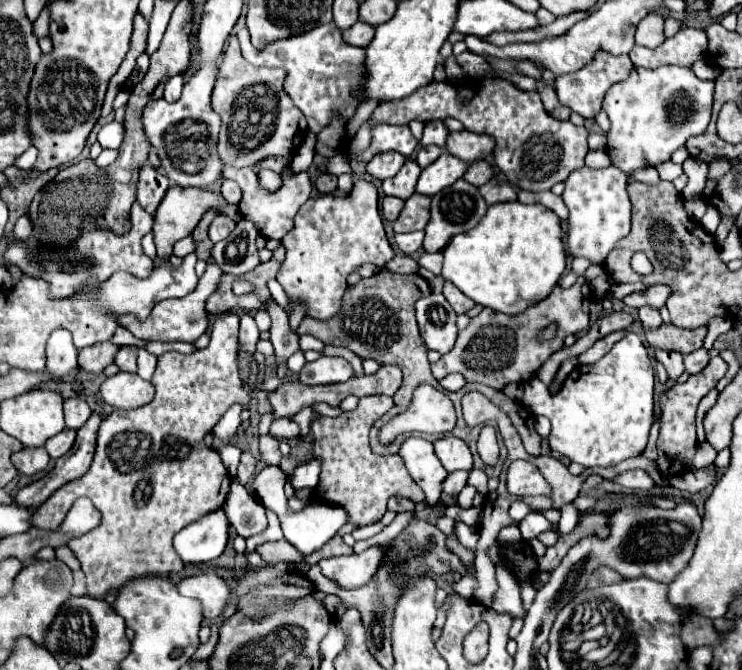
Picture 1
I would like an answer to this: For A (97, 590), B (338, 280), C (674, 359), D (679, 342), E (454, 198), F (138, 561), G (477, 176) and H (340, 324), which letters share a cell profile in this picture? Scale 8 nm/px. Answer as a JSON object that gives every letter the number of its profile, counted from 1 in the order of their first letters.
{"A":1,"B":2,"C":3,"D":4,"E":5,"F":1,"G":6,"H":7}

